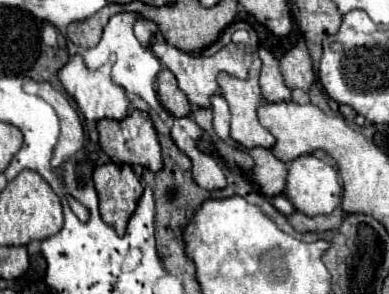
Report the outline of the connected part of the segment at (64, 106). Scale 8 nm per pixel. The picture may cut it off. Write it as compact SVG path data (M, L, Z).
M27 80L25 82L25 90L29 94L35 94L39 98L43 98L45 102L49 102L61 122L61 134L59 134L59 142L57 142L57 150L53 152L51 164L53 170L59 172L59 168L73 158L85 144L85 132L83 132L83 124L81 118L77 114L77 110L73 108L73 102L69 100L69 96L65 96L63 92L55 90L49 82L35 82L35 80Z

